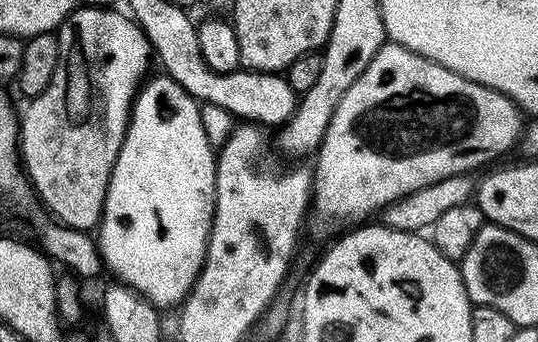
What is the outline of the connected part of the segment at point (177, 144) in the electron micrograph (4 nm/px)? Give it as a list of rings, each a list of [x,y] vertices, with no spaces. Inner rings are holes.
[[[157,73],[151,79],[138,90],[137,98],[133,100],[129,128],[109,178],[105,207],[95,238],[101,249],[101,262],[113,274],[112,278],[145,296],[154,307],[166,309],[184,303],[205,263],[215,213],[217,157],[215,147],[204,132],[197,100],[175,85],[167,74]]]

